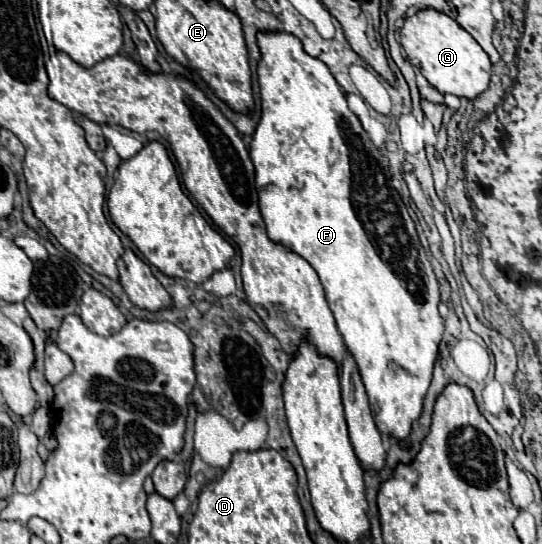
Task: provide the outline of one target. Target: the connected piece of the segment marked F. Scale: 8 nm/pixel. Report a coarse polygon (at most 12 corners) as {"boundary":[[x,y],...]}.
{"boundary":[[257,33],[273,241],[317,271],[381,433],[443,335],[389,161],[329,67]]}

